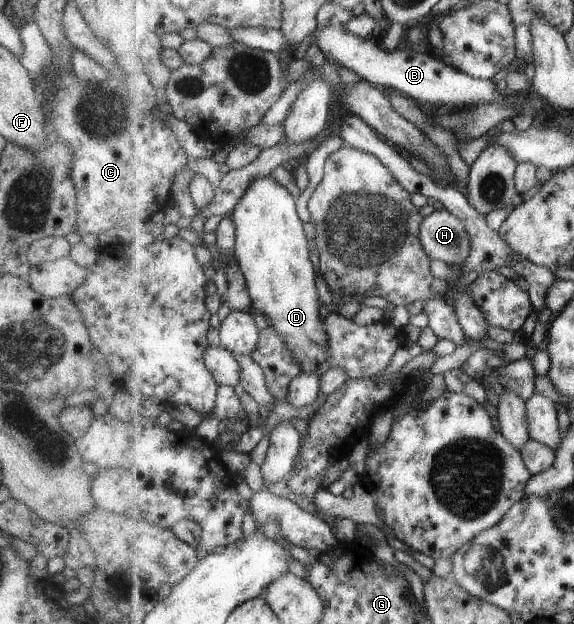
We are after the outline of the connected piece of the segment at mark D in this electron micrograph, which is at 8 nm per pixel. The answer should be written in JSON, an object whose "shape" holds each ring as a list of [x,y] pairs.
{"shape":[[[274,176],[257,177],[247,189],[238,207],[232,213],[236,222],[238,241],[234,251],[236,260],[247,277],[249,292],[254,305],[260,313],[271,320],[274,326],[289,343],[299,362],[303,365],[303,371],[317,371],[321,376],[331,369],[330,334],[327,332],[325,320],[320,318],[320,294],[318,294],[318,274],[312,262],[312,248],[310,238],[306,232],[306,224],[298,214],[298,202],[296,196]]]}

